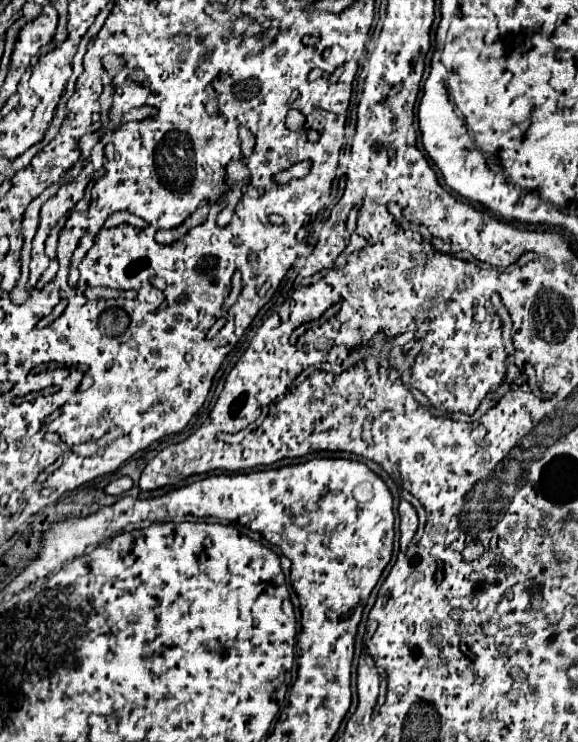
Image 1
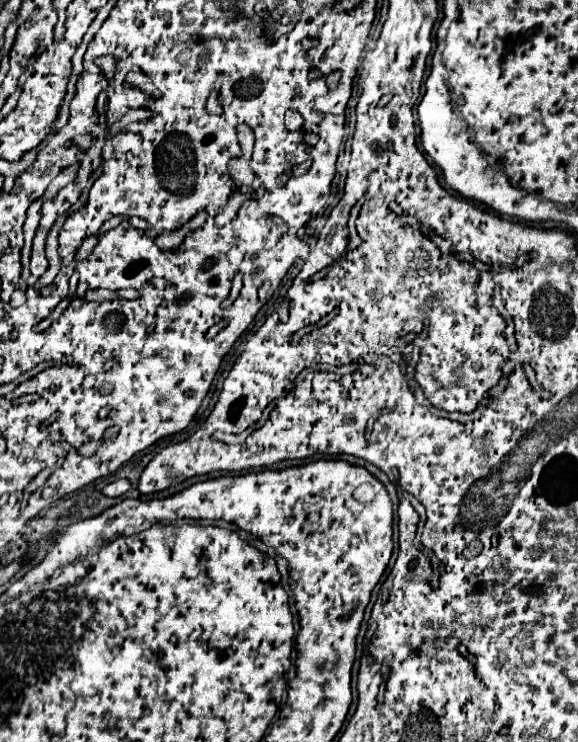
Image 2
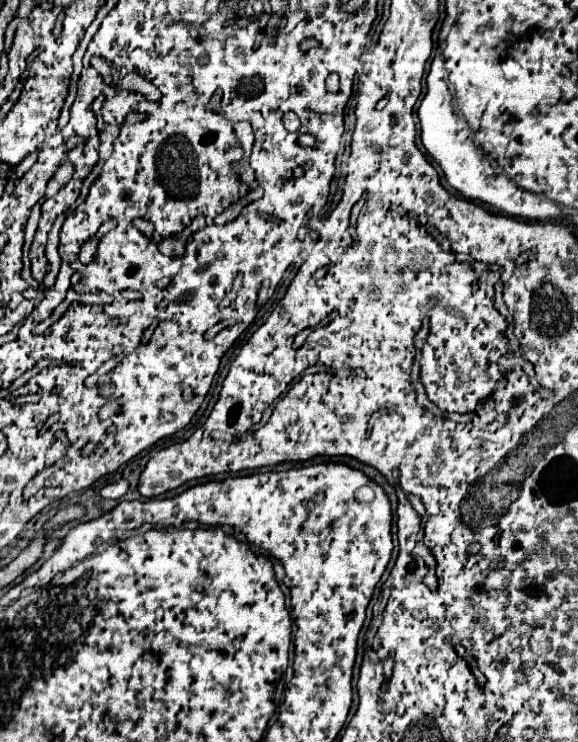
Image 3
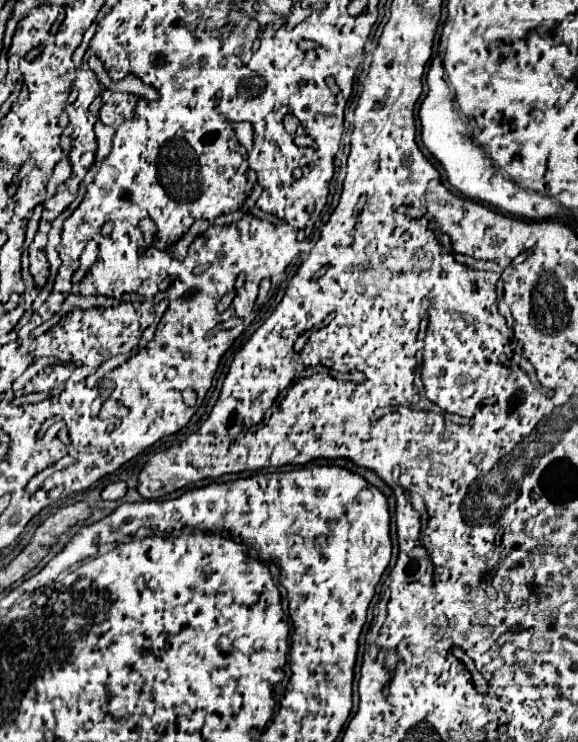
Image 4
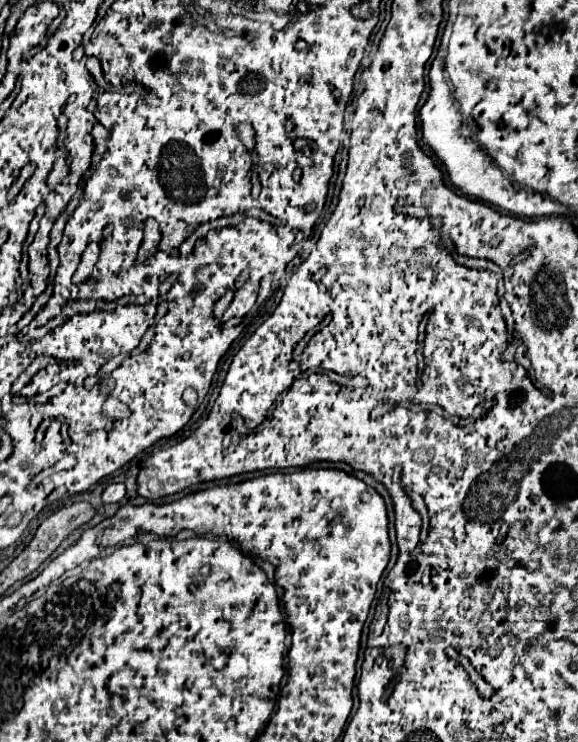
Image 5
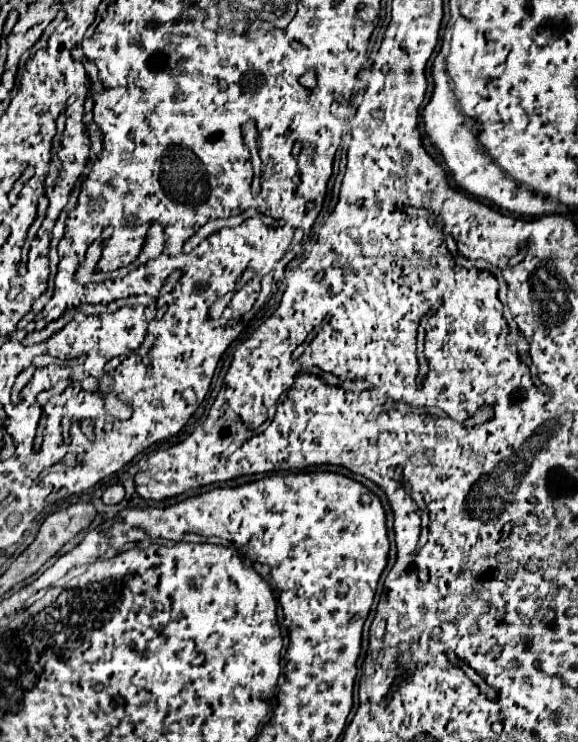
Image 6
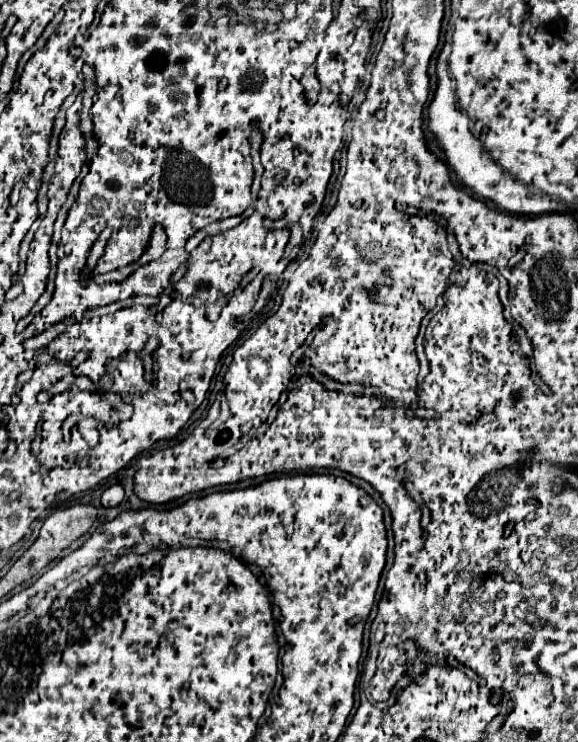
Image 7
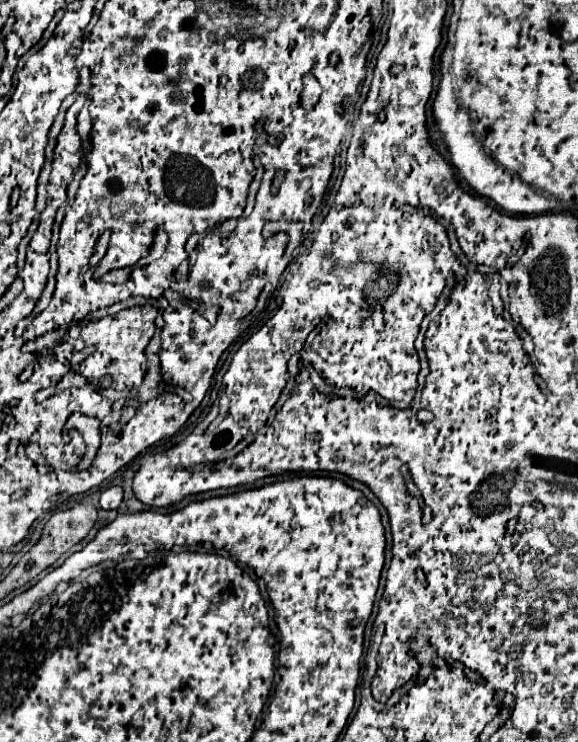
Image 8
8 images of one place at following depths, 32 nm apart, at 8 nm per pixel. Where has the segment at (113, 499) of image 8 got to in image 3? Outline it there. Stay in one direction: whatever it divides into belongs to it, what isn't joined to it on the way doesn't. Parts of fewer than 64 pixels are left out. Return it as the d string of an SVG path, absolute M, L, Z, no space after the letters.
M118 480L118 482L112 482L112 484L104 486L100 494L104 498L122 498L128 492L128 488L130 488L130 484L126 480Z

